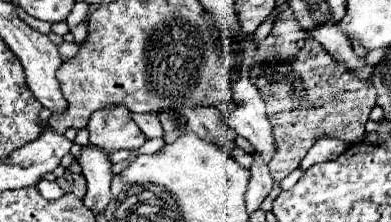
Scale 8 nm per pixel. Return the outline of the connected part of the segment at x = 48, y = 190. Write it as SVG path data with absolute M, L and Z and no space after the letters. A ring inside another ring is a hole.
M41 180L41 182L37 184L37 188L39 188L41 196L43 196L43 198L49 198L49 200L51 200L51 198L55 200L55 198L59 198L59 196L65 194L65 192L57 186L57 182L49 182L49 180Z

